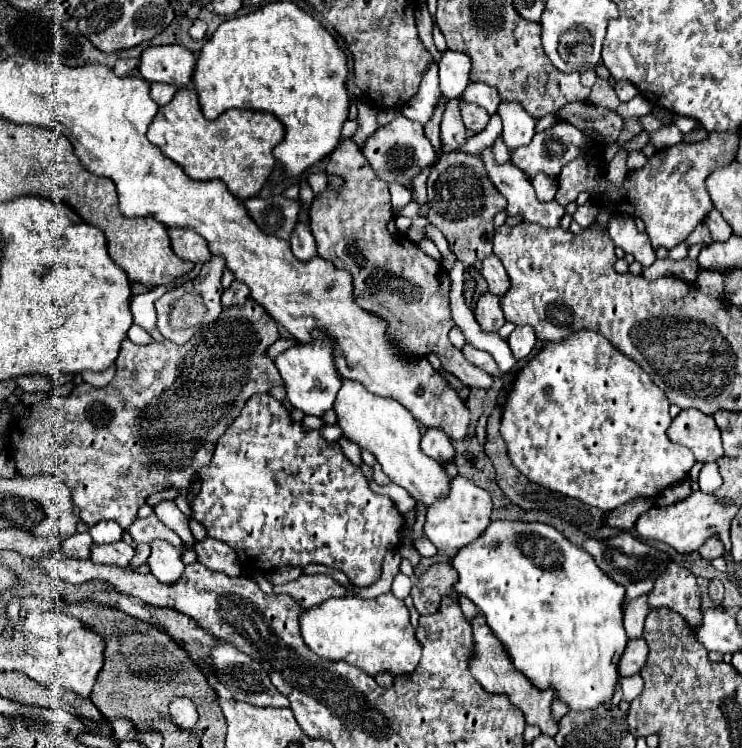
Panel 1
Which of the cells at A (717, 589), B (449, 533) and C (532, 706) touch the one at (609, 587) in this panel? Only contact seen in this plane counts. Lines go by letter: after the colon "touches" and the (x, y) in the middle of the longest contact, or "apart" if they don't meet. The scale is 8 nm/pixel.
A: apart
B: touches (477, 538)
C: touches (512, 661)

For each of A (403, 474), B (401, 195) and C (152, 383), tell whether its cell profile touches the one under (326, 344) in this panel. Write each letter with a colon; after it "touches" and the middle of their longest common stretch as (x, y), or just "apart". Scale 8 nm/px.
A: touches (337, 393)
B: apart
C: touches (278, 371)

